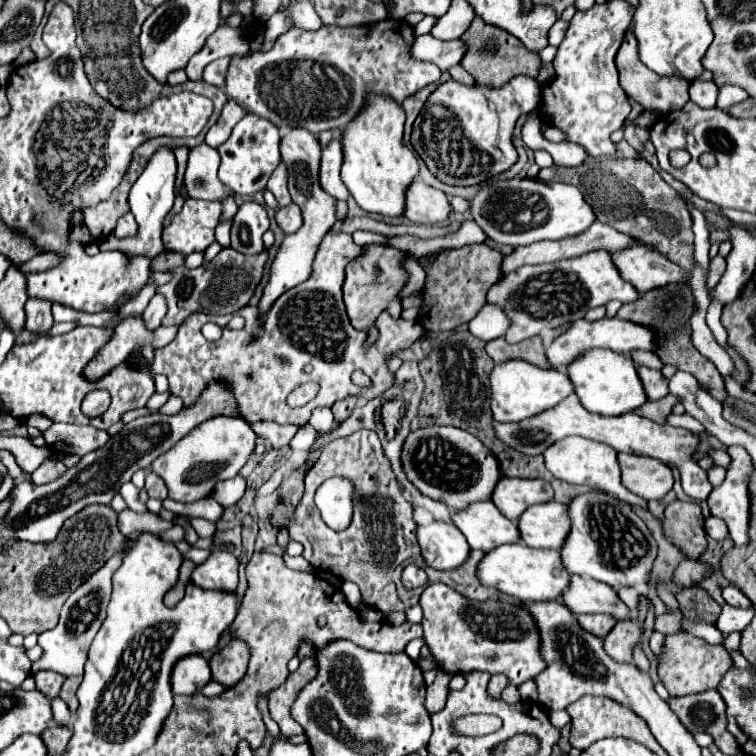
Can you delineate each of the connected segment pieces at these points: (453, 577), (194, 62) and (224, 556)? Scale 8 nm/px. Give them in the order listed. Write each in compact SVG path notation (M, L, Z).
M472 551L470 559L466 563L462 563L462 567L456 567L456 571L430 571L434 577L430 577L430 581L442 581L444 585L456 589L460 595L474 599L474 601L488 601L492 597L496 597L494 589L480 585L480 581L474 575L474 567L480 563L480 559L484 557L482 551Z
M220 25L206 41L204 49L194 55L186 67L186 75L194 81L202 79L204 67L220 57L228 57L234 53L246 53L250 49L248 41L244 39L244 35L240 33L240 29L232 29L228 25Z
M212 551L204 563L194 567L190 581L202 589L234 591L238 585L238 559L230 551Z

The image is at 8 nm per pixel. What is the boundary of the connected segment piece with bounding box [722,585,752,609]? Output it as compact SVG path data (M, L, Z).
M728 585L724 591L722 591L722 597L726 599L726 603L730 603L732 607L750 607L752 603L750 603L750 599L738 589L738 587L734 587L734 585Z

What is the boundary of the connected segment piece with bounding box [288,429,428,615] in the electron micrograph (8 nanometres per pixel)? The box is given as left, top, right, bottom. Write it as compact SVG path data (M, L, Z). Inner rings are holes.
M356 431L350 437L330 441L316 467L304 479L304 495L296 507L296 517L290 523L290 537L302 543L302 531L310 531L310 539L304 545L304 557L308 563L320 571L328 571L344 581L354 581L360 587L362 599L368 607L378 609L380 613L406 611L418 603L422 589L408 591L402 587L402 571L406 565L416 563L418 567L426 567L420 547L416 541L416 523L412 519L412 505L402 497L400 485L390 469L388 459L384 457L380 439L374 431ZM348 473L348 479L354 483L354 489L360 489L360 499L354 501L354 517L352 525L346 531L332 531L322 521L316 525L312 517L320 517L314 505L314 493L328 477L342 477Z

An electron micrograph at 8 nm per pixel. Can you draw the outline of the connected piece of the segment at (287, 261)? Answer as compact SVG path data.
M292 129L282 139L280 151L282 151L284 163L288 165L288 189L290 189L292 201L302 209L304 225L300 227L298 233L286 235L284 241L280 243L280 249L270 267L270 279L264 287L264 295L258 303L260 315L264 315L274 305L274 299L278 299L282 293L296 287L298 283L304 283L310 277L310 265L314 263L318 245L324 239L324 235L328 233L328 229L336 223L336 209L334 209L336 201L334 201L334 197L324 193L318 183L318 167L320 167L320 153L322 153L318 139L310 131Z

